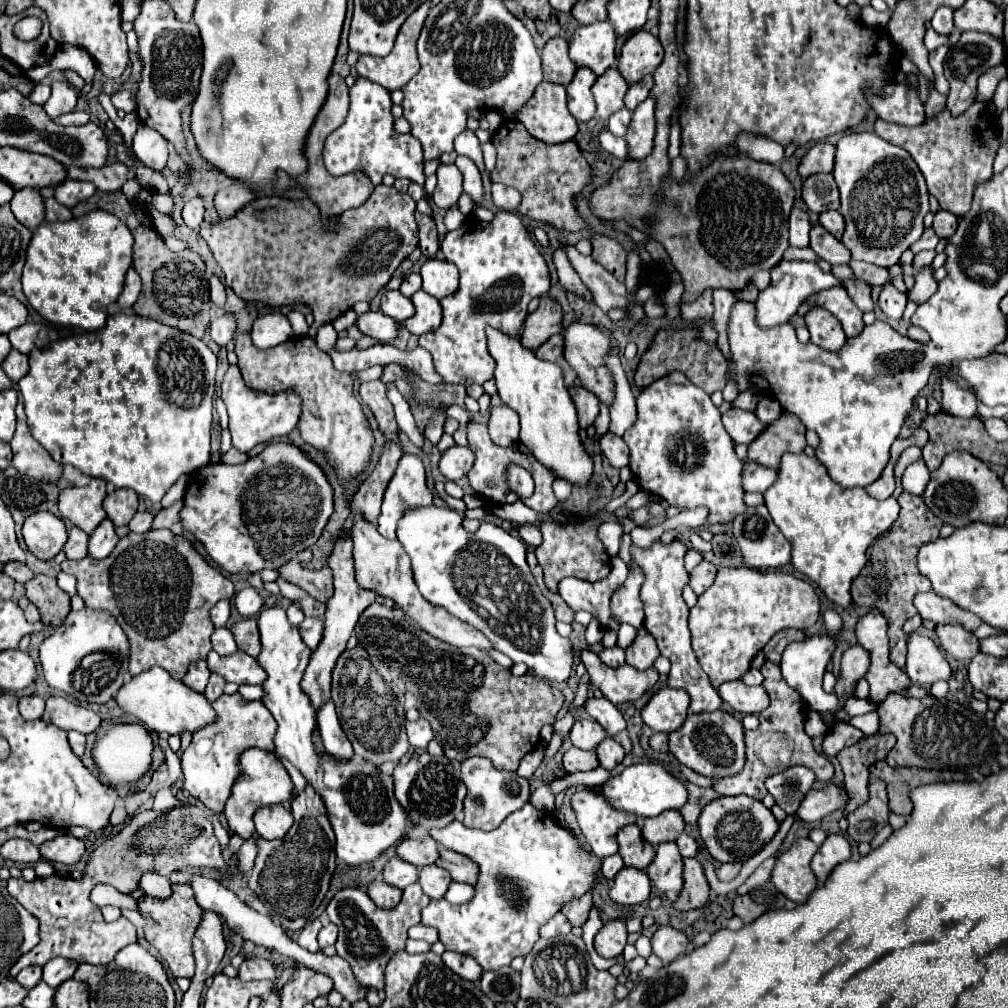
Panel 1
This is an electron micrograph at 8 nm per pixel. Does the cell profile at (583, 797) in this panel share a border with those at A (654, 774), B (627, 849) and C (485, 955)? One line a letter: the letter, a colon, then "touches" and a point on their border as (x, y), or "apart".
A: touches (618, 808)
B: touches (619, 830)
C: touches (593, 851)

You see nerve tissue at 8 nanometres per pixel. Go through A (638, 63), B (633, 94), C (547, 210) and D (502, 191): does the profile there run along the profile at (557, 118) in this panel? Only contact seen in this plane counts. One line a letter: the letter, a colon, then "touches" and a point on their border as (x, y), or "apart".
A: apart
B: apart
C: touches (535, 137)
D: apart

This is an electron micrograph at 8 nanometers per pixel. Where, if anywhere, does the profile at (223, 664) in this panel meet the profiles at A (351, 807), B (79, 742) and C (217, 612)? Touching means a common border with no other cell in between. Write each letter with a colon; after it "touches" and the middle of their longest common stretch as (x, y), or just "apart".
A: touches (263, 669)
B: apart
C: apart

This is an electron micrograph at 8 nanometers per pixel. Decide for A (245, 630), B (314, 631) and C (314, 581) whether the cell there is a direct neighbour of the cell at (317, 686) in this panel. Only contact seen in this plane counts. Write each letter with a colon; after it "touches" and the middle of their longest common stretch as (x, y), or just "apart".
A: apart
B: touches (322, 634)
C: touches (332, 583)

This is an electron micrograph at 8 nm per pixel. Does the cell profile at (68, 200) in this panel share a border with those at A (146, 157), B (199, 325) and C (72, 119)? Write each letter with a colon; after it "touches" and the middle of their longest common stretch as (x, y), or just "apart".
A: apart
B: touches (84, 199)
C: apart

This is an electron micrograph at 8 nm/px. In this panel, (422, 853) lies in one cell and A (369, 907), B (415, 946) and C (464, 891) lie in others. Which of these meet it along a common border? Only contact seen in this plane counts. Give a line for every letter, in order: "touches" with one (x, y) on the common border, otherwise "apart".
A: apart
B: apart
C: apart

